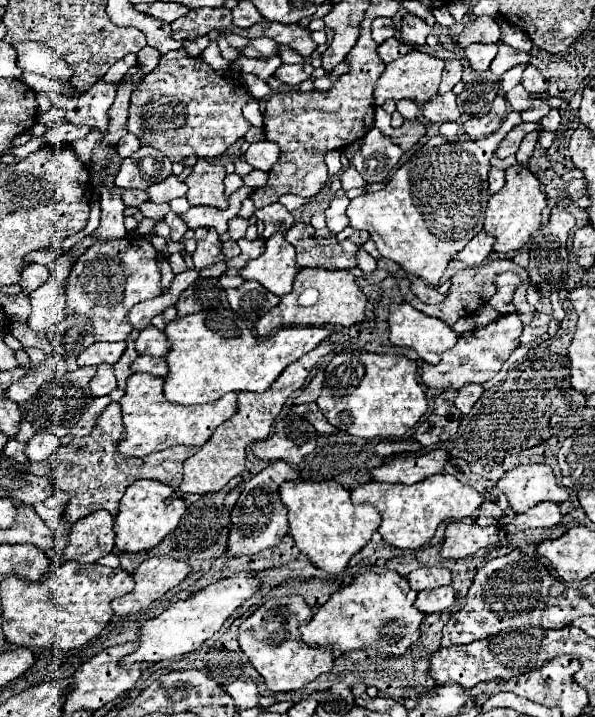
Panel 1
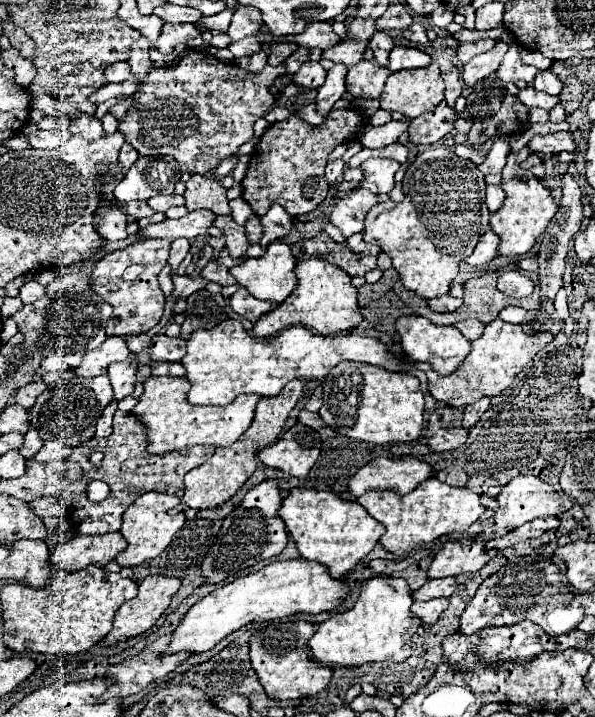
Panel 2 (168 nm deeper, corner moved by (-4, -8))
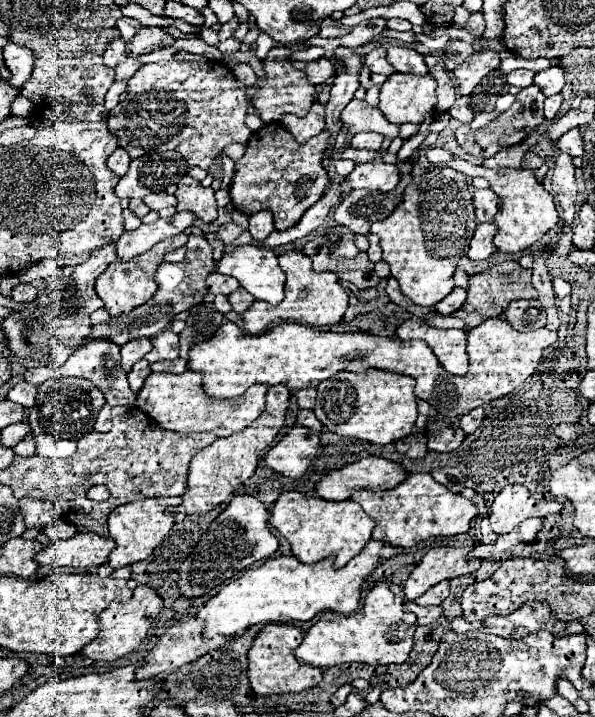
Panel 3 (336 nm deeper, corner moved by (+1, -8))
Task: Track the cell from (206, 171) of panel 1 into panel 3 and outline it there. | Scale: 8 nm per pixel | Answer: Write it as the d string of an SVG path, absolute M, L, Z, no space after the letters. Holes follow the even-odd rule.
M184 176L178 182L178 190L174 192L178 206L178 212L192 212L196 214L196 218L204 220L206 224L216 220L216 198L214 198L214 190L212 188L204 188L198 180Z

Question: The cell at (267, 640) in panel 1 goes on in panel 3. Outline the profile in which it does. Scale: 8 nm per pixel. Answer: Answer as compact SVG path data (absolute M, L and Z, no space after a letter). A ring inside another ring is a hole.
M268 624L260 630L254 646L248 650L248 678L256 694L288 694L302 692L316 686L322 680L322 670L310 664L300 664L294 658L294 650L302 644L304 630L294 624Z

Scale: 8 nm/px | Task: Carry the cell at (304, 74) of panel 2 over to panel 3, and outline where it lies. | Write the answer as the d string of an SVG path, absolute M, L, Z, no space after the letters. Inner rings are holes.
M326 56L314 60L314 62L308 62L306 64L306 74L308 74L308 80L312 84L326 84L332 76L336 76L336 66L332 64L332 60L328 60Z

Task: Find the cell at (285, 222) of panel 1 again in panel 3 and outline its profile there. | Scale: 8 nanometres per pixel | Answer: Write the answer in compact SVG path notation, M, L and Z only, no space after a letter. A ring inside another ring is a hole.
M262 210L250 216L250 226L248 232L252 234L252 238L256 242L264 242L264 238L268 238L268 234L274 230L274 220L272 220L272 212Z

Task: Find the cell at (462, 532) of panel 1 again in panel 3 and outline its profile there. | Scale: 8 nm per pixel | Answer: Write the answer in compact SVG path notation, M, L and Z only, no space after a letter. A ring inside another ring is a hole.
M432 548L414 568L408 582L404 584L404 598L416 600L428 588L442 580L450 580L454 576L472 574L478 570L480 562L476 558L468 558L470 548Z

